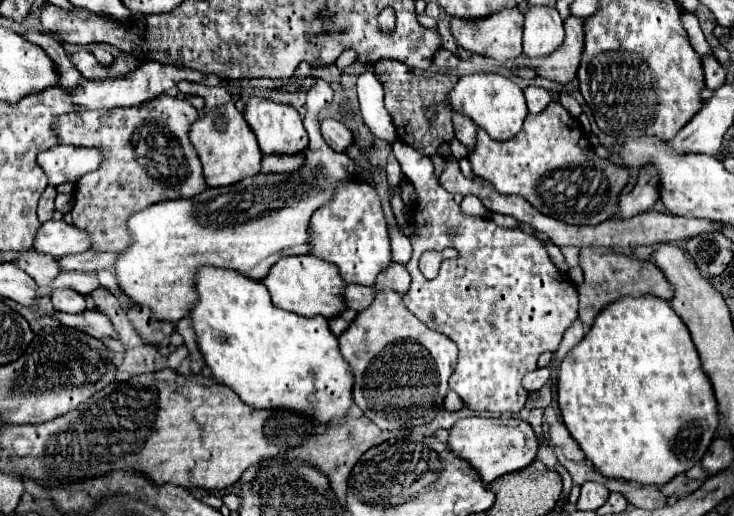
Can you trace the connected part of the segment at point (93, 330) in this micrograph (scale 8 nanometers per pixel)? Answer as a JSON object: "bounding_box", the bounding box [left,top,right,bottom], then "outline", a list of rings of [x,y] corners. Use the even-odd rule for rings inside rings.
{"bounding_box":[52,310,116,338],"outline":[[[84,310],[80,314],[64,314],[64,312],[54,312],[52,318],[62,324],[62,326],[70,326],[74,330],[80,330],[84,334],[92,334],[94,338],[102,338],[102,336],[116,336],[112,324],[108,322],[108,318],[104,318],[102,312],[98,310]]]}

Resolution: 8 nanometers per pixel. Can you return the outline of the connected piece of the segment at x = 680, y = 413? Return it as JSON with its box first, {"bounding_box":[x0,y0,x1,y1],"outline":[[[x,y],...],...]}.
{"bounding_box":[558,296,718,486],"outline":[[[624,296],[624,298],[610,302],[604,310],[600,310],[590,332],[566,354],[566,358],[560,364],[560,370],[558,370],[558,406],[560,406],[562,420],[564,420],[570,436],[578,442],[578,446],[582,448],[586,458],[600,470],[602,476],[624,478],[624,480],[632,480],[638,484],[662,486],[670,478],[674,478],[676,474],[686,472],[688,468],[698,464],[702,460],[708,444],[712,442],[716,428],[718,428],[718,404],[716,404],[716,398],[712,394],[712,384],[708,382],[708,376],[702,372],[700,358],[696,354],[696,348],[694,348],[694,342],[688,334],[688,328],[684,326],[682,318],[670,308],[668,300],[662,300],[656,296],[640,296],[640,298]]]}

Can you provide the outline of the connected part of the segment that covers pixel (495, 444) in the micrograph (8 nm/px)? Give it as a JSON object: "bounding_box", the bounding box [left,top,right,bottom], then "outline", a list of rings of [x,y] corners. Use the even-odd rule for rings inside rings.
{"bounding_box":[448,418,538,484],"outline":[[[462,418],[450,428],[448,446],[452,454],[466,460],[482,478],[484,484],[490,484],[502,474],[520,470],[536,458],[538,440],[532,426],[524,420],[514,418]]]}

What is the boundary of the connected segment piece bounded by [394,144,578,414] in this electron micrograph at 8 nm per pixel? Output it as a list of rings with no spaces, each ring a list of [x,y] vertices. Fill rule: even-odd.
[[[398,144],[398,146],[394,146],[394,156],[396,156],[396,160],[398,160],[400,166],[402,166],[402,174],[408,178],[408,182],[410,182],[410,184],[414,186],[414,190],[416,190],[416,206],[414,206],[414,214],[412,214],[412,218],[414,218],[414,234],[412,234],[412,238],[410,238],[410,240],[412,240],[412,248],[414,248],[414,252],[412,252],[410,262],[406,264],[408,272],[410,272],[410,276],[412,276],[412,284],[410,284],[408,294],[402,296],[402,300],[404,300],[406,308],[408,308],[418,320],[422,320],[428,328],[432,328],[432,330],[436,330],[436,332],[442,332],[442,334],[446,334],[450,340],[456,342],[456,346],[458,346],[458,364],[456,364],[456,370],[454,370],[454,374],[452,374],[452,378],[450,378],[450,390],[454,390],[454,392],[464,400],[464,406],[466,406],[466,408],[470,408],[470,410],[478,410],[478,412],[492,412],[492,414],[520,412],[520,410],[524,408],[528,396],[530,396],[530,392],[522,386],[522,376],[526,376],[528,372],[538,370],[538,364],[536,364],[538,356],[540,356],[542,352],[546,352],[546,350],[554,352],[554,350],[558,348],[560,340],[562,340],[564,330],[570,328],[570,326],[576,322],[576,318],[578,318],[578,292],[576,292],[576,286],[574,286],[572,282],[568,282],[568,278],[566,278],[566,276],[564,276],[564,274],[552,264],[548,252],[544,250],[544,244],[542,244],[534,234],[526,234],[526,232],[522,232],[522,230],[502,228],[502,226],[498,226],[498,224],[496,224],[494,220],[490,220],[490,218],[464,216],[464,214],[460,212],[460,206],[454,202],[452,194],[446,192],[446,190],[438,184],[438,180],[436,180],[436,184],[434,184],[434,166],[432,166],[432,162],[430,162],[428,156],[418,154],[412,146],[406,146],[406,144]],[[450,228],[456,228],[456,230],[458,230],[458,236],[456,236],[454,240],[448,238],[448,230],[450,230]],[[444,248],[456,248],[460,256],[458,256],[458,258],[442,260],[440,272],[438,272],[438,276],[436,276],[434,280],[424,278],[424,274],[422,274],[420,268],[418,268],[420,256],[422,256],[424,252],[428,252],[428,250],[442,252]]]

